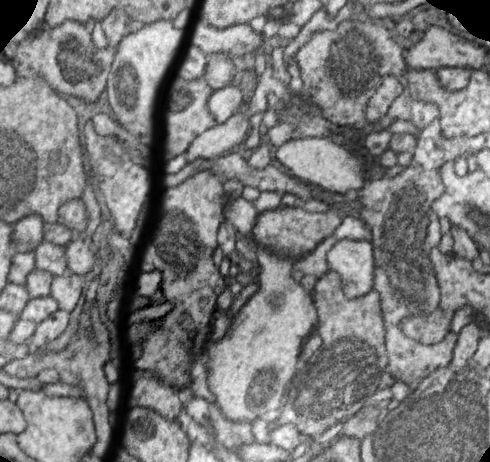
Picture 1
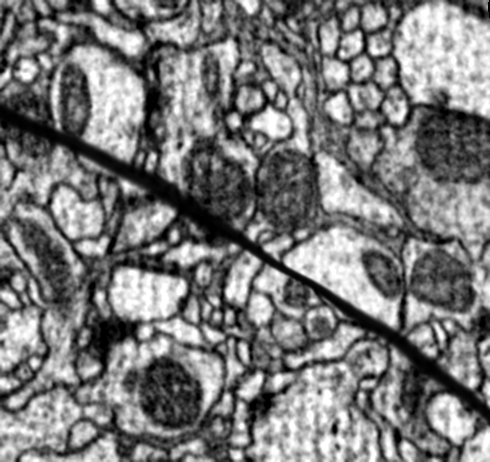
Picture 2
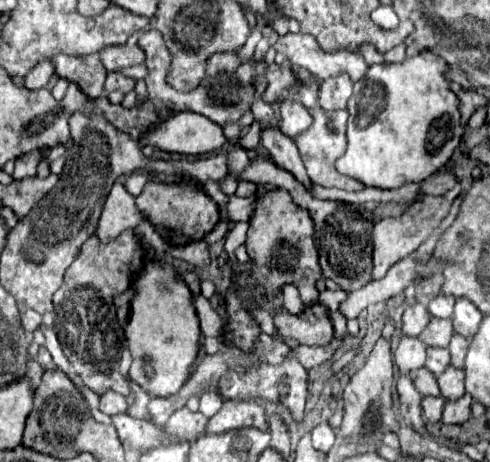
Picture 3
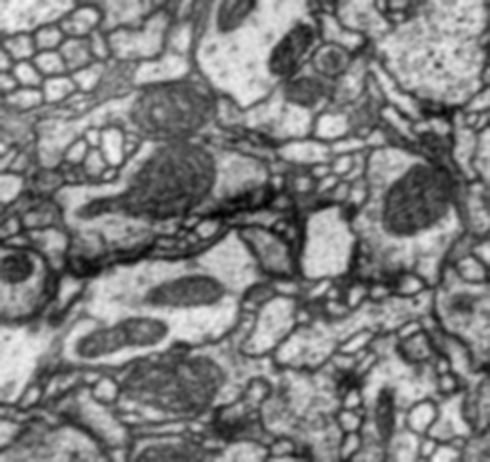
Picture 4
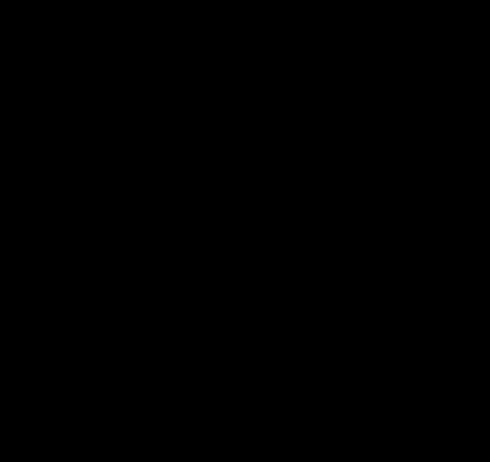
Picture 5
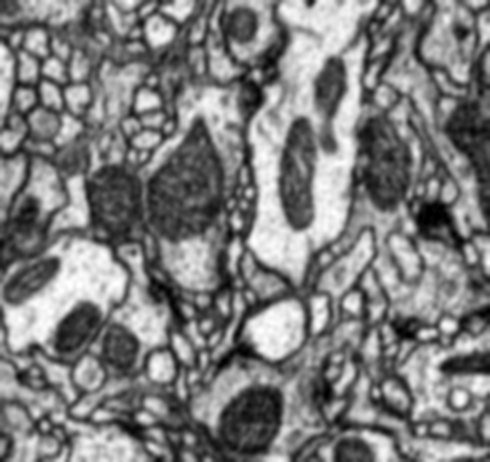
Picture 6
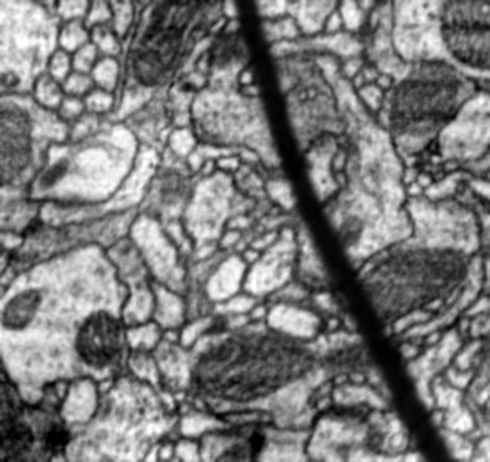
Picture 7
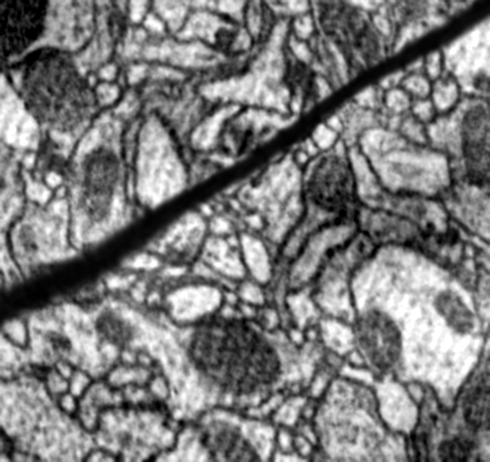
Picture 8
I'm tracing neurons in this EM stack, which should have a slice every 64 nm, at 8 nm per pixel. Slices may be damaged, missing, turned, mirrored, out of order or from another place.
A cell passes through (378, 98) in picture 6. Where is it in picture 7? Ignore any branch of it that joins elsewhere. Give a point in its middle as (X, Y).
(371, 94)

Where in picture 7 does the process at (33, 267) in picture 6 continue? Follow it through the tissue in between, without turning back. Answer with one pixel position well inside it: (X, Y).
(61, 320)

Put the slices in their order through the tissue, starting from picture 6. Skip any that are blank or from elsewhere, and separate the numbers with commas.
6, 4, 2, 1, 3, 8, 7

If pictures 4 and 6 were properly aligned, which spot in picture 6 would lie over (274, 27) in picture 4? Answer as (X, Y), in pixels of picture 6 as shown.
(48, 322)

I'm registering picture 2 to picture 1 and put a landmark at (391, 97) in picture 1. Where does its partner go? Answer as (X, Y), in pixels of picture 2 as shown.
(125, 390)

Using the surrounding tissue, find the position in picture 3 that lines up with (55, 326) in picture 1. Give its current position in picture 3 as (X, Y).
(403, 392)

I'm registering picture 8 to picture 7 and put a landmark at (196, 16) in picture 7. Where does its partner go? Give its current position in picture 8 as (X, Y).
(334, 42)

